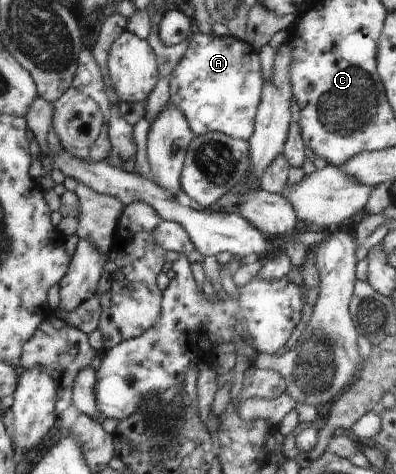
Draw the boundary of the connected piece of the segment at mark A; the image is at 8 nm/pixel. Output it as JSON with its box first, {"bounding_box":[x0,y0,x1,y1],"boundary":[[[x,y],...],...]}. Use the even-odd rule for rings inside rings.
{"bounding_box":[168,30,263,141],"boundary":[[[194,30],[185,54],[168,78],[170,103],[182,110],[195,136],[206,132],[220,132],[227,136],[249,141],[262,91],[263,78],[259,53],[252,44],[232,35],[215,36]]]}

